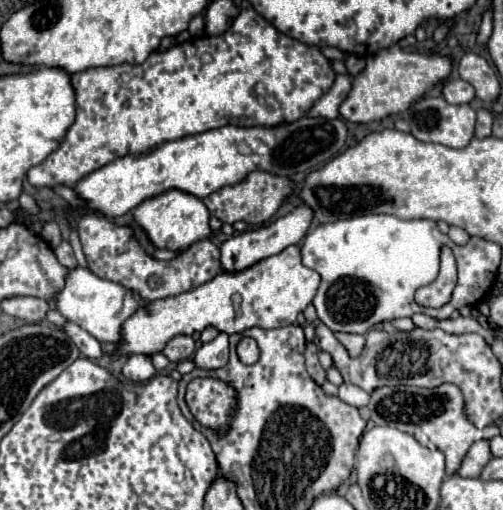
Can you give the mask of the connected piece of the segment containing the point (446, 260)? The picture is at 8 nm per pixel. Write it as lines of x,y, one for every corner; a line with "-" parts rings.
442,247
440,251
440,273
438,279
456,279
456,261
448,247

